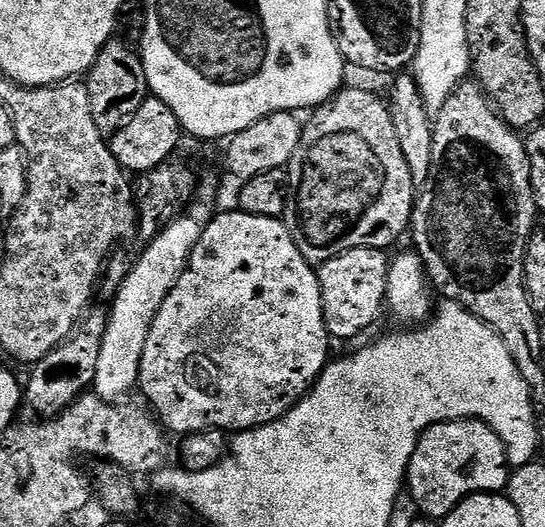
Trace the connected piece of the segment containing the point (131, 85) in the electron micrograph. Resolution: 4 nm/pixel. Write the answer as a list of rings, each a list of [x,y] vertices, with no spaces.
[[[110,40],[103,46],[103,50],[99,50],[84,81],[85,89],[89,92],[95,126],[99,126],[102,134],[112,134],[121,129],[126,120],[135,114],[135,110],[139,110],[139,106],[143,106],[143,102],[150,95],[147,74],[140,55],[134,49],[132,52],[127,45],[120,44],[119,40]]]

